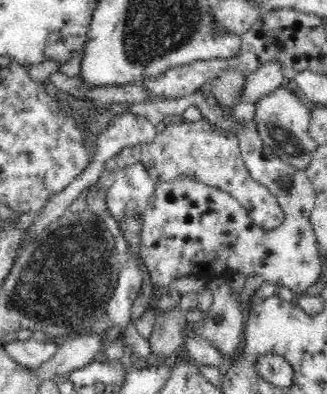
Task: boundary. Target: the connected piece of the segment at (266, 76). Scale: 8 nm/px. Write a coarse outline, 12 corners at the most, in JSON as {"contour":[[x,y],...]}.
{"contour":[[276,61],[246,77],[242,101],[257,102],[284,85],[289,74]]}

